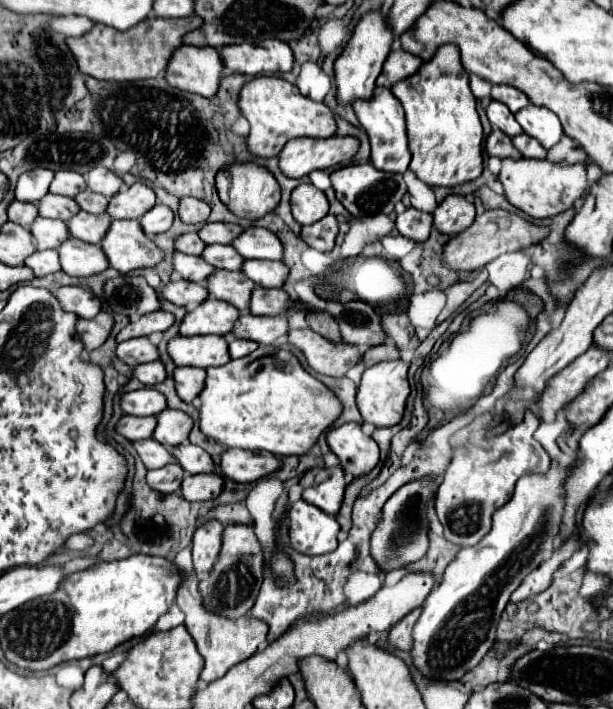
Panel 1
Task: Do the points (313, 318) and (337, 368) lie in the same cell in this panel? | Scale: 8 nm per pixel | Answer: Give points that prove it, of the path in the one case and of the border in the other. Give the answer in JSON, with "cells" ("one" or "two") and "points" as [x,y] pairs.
{"cells":"two","points":[[309,328],[312,329],[312,331],[319,333],[322,337],[324,337],[324,339],[327,339],[332,343],[343,344]]}

